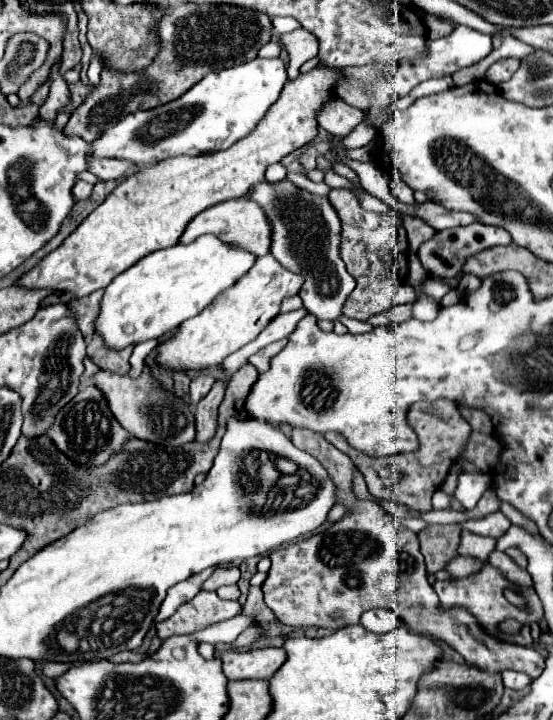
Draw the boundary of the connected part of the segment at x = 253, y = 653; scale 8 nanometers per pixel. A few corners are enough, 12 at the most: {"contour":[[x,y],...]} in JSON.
{"contour":[[284,648],[228,650],[228,680],[270,680],[286,662]]}

